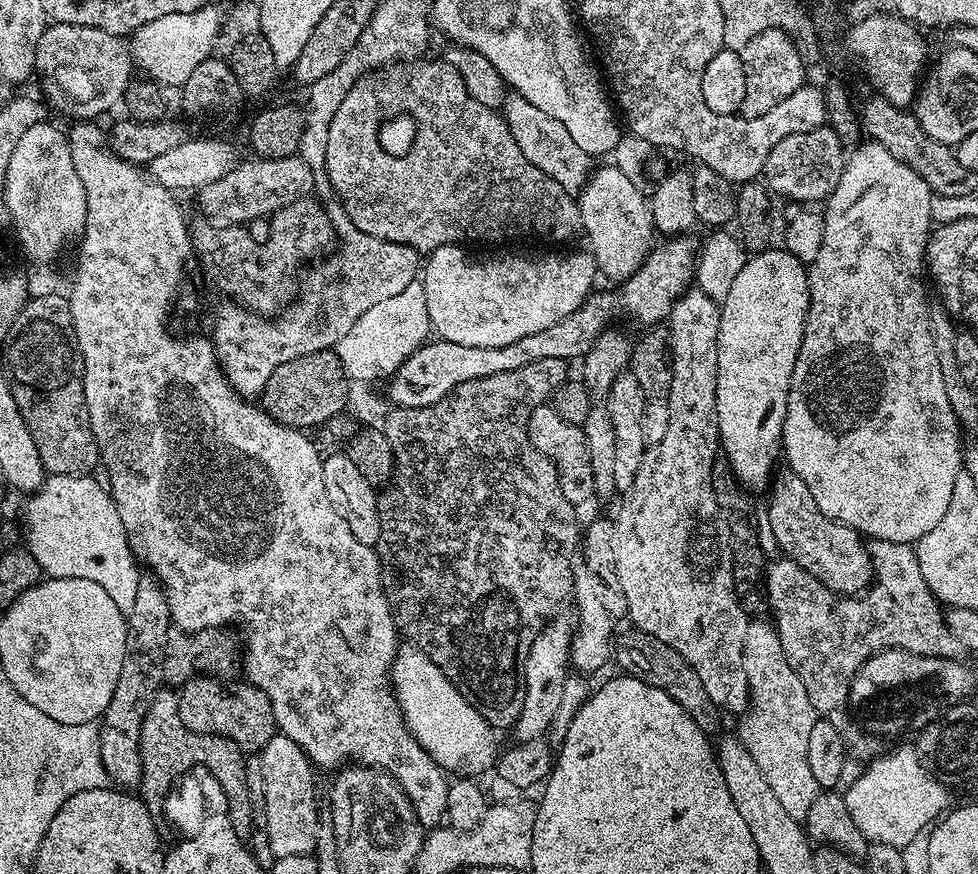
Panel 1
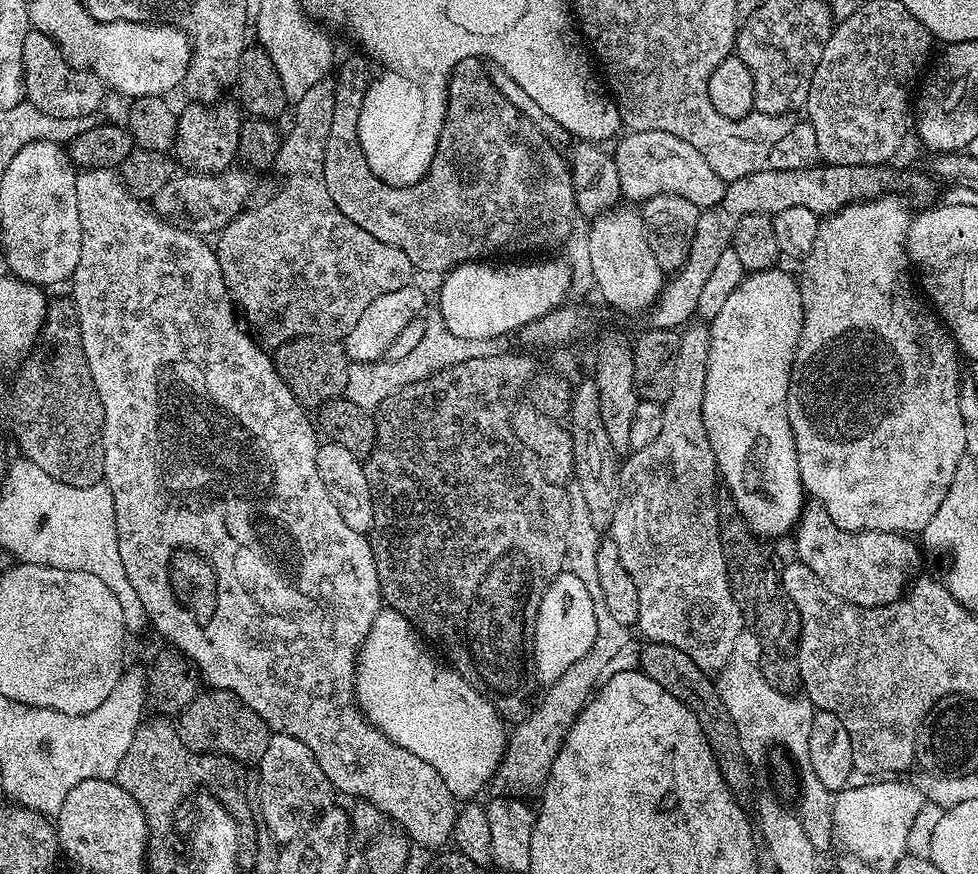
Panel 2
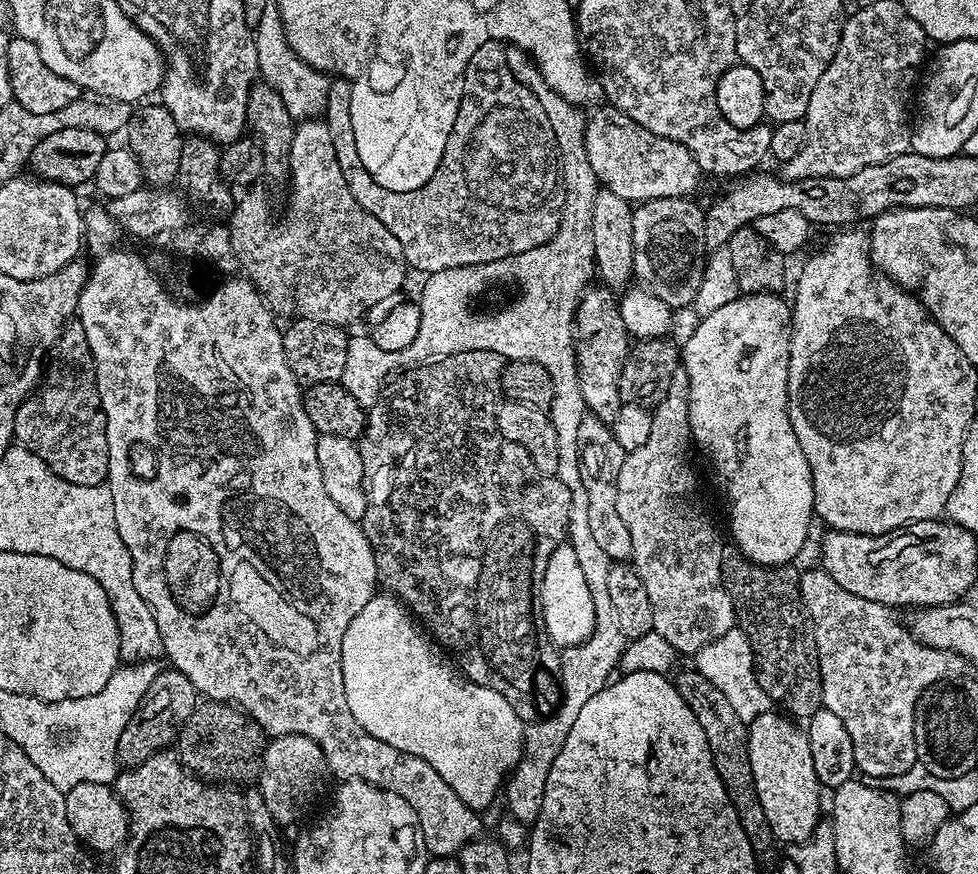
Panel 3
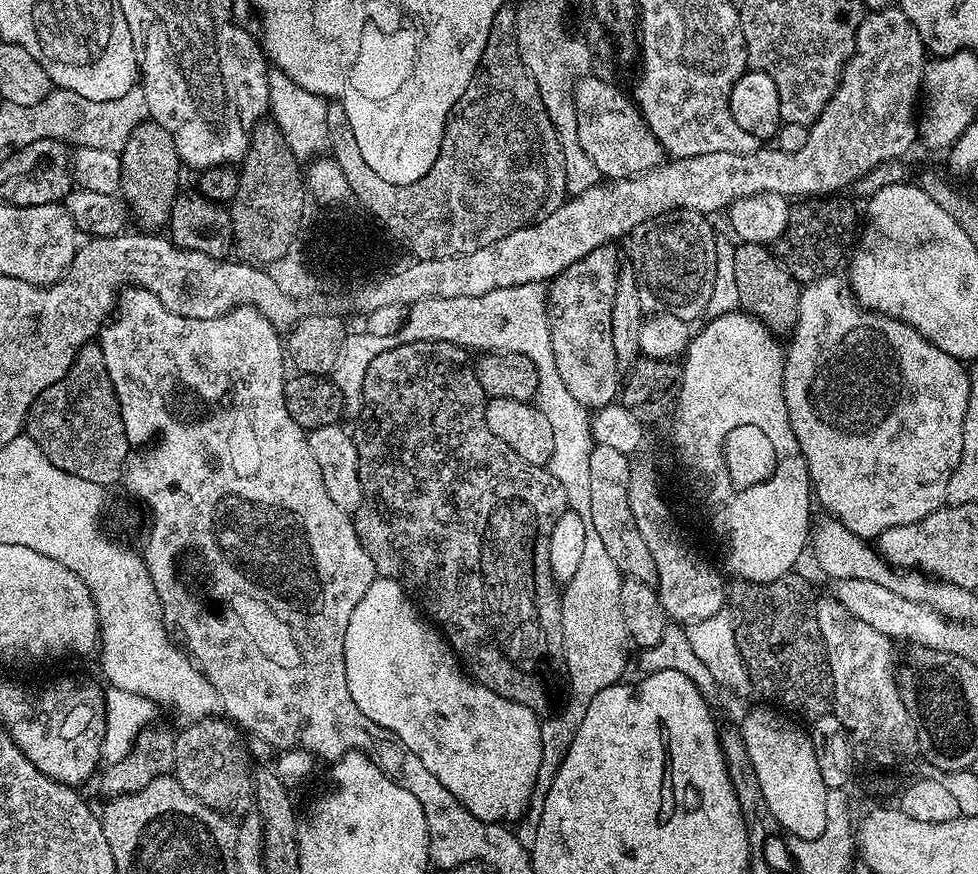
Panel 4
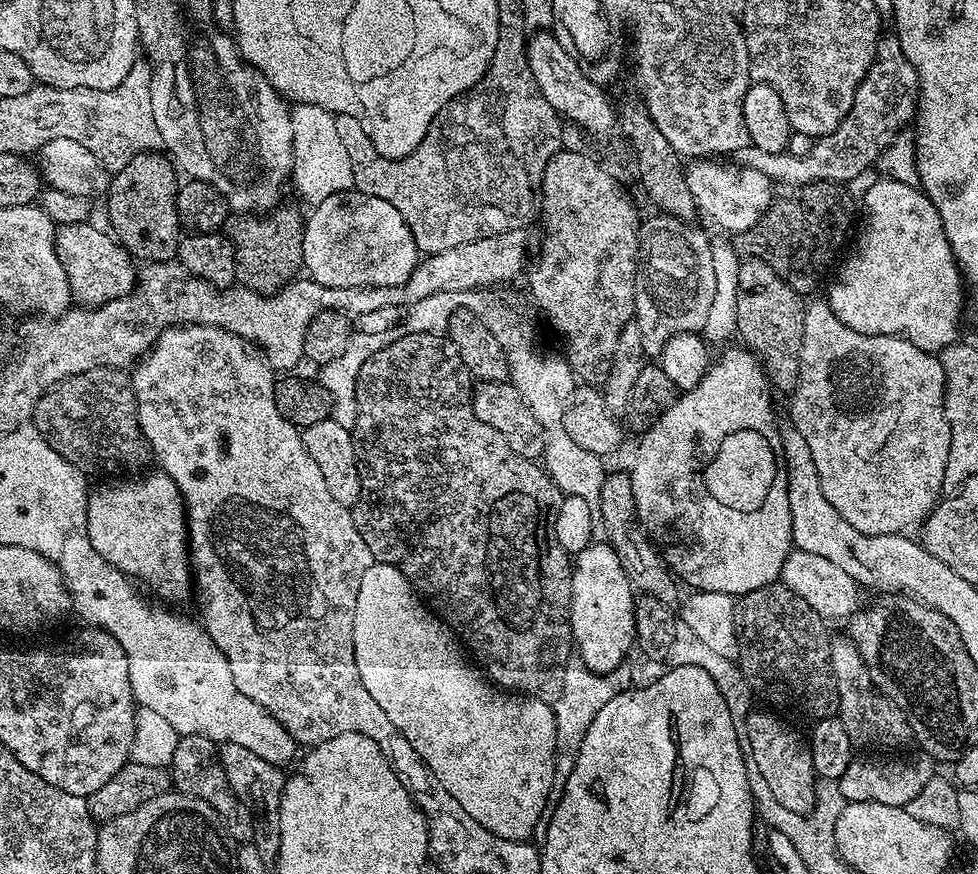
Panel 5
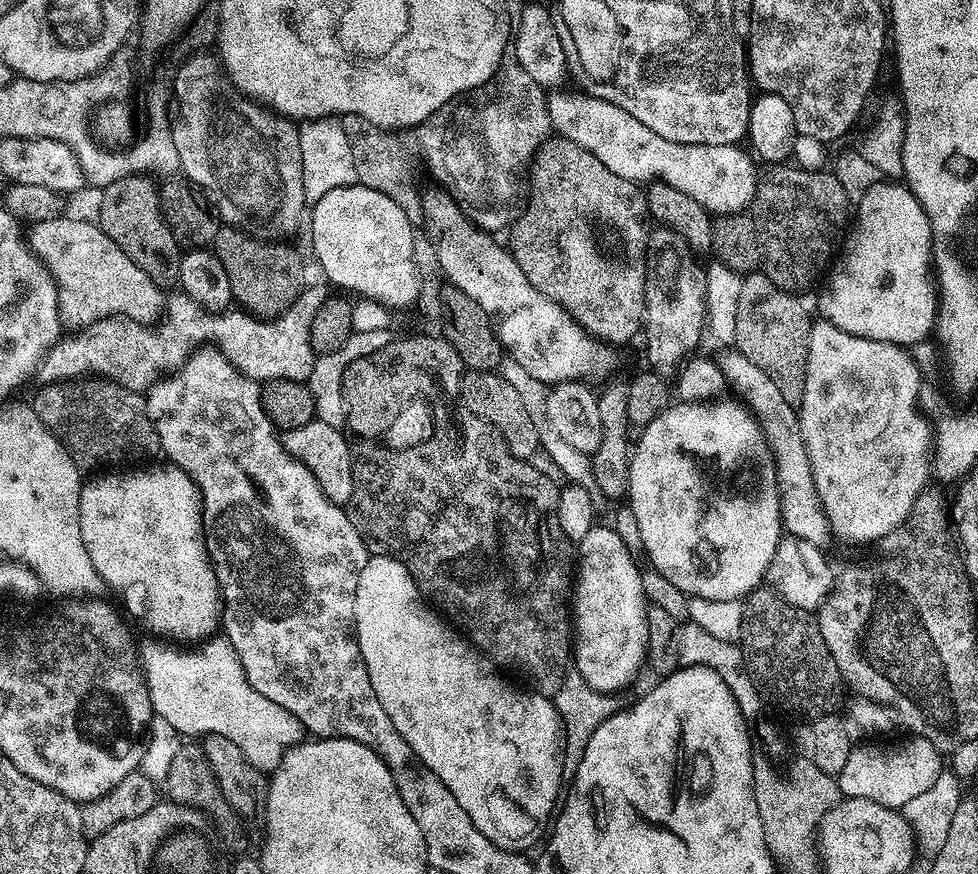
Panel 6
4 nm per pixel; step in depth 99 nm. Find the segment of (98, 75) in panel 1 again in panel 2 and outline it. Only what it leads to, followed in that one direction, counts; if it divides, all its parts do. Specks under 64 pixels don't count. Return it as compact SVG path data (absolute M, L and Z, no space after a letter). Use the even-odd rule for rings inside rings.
M35 30L28 31L26 42L22 42L22 66L24 67L24 94L27 103L42 110L42 114L50 114L54 118L82 118L99 113L100 103L106 95L103 82L89 69L73 68L68 64L60 52L60 47L46 34Z

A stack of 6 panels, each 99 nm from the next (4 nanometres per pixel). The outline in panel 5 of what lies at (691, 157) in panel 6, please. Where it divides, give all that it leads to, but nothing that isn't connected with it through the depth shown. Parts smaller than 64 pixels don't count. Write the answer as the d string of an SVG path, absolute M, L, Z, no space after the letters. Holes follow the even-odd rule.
M700 158L687 165L686 175L690 194L694 194L697 209L703 215L705 212L718 227L725 228L728 234L750 230L772 205L773 182L766 178L766 174L758 174L758 170L753 168L720 163L724 162L716 158Z

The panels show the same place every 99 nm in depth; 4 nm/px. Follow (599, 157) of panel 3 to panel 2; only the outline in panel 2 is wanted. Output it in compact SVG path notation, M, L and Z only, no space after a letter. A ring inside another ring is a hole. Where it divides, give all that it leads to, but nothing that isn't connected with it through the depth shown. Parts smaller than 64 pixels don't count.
M658 130L649 132L623 133L624 140L615 141L614 155L618 166L620 191L637 202L654 198L658 194L674 194L694 202L694 206L701 210L710 206L718 206L722 202L722 194L726 182L714 174L710 162L690 146L690 142L682 142L682 138L674 138L674 134L666 134Z

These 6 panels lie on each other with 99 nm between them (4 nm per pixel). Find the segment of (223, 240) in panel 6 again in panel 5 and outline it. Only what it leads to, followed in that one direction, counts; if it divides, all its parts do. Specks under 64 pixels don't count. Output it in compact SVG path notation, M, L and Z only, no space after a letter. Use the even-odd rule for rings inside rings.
M277 206L267 214L232 214L228 217L226 235L228 241L234 246L236 278L245 288L252 288L256 292L265 294L278 292L299 273L296 271L301 271L304 258L302 242L306 238L304 220L300 217L298 209L284 207L285 206Z

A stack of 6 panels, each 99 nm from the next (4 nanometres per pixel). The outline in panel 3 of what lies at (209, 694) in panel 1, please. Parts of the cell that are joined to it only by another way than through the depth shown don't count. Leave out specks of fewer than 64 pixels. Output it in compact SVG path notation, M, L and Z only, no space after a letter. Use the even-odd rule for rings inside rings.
M231 702L197 703L190 718L178 730L180 763L205 782L223 782L228 786L248 786L259 779L265 745L264 731Z

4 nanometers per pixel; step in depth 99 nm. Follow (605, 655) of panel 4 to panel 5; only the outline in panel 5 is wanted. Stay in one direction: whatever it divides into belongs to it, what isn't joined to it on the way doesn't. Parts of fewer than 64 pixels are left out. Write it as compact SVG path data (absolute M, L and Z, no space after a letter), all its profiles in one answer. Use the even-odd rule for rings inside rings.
M576 662L569 667L568 675L562 682L562 694L554 705L554 722L556 723L556 769L554 770L554 785L563 790L570 778L570 770L574 770L574 762L580 753L582 738L586 738L586 730L598 718L598 710L610 702L618 694L627 692L633 687L631 663L625 662L612 672L591 672L585 664Z

